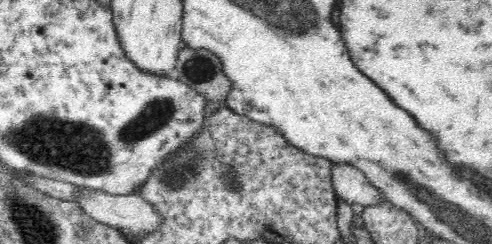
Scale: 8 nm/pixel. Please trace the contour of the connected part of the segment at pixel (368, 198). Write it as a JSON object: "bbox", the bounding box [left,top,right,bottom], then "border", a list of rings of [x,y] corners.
{"bbox":[331,163,386,207],"border":[[[333,163],[331,179],[337,197],[350,205],[358,203],[367,207],[386,201],[381,191],[369,183],[366,175],[351,164]]]}

